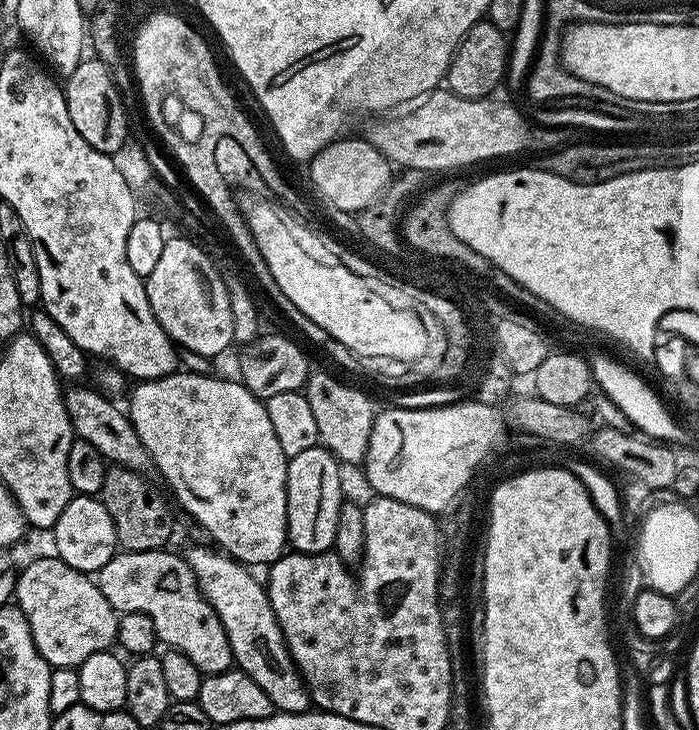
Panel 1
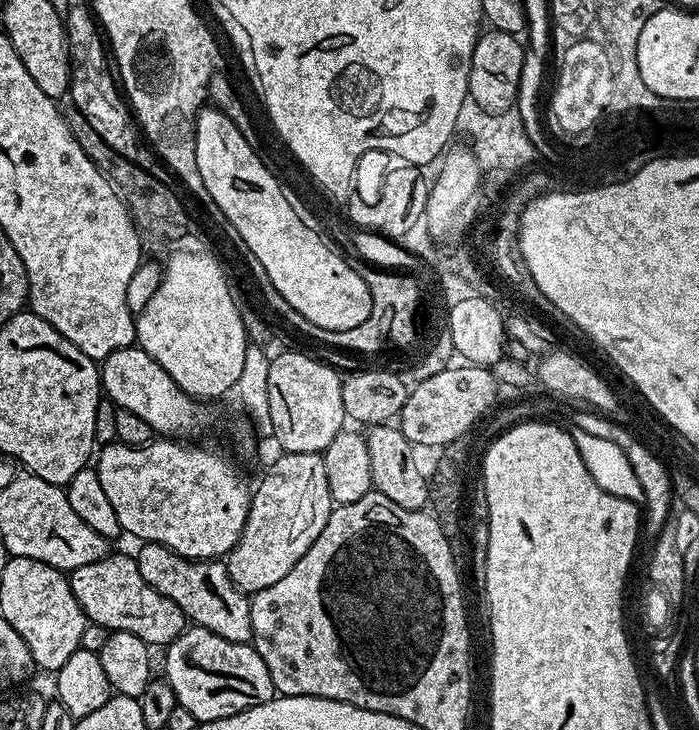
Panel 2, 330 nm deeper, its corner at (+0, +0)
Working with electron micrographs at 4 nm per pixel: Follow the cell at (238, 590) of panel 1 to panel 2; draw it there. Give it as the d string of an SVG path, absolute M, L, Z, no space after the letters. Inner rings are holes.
M144 542L139 547L140 552L135 553L135 558L142 578L146 578L146 582L158 590L158 594L177 604L193 625L209 628L230 642L246 644L251 641L252 601L241 588L234 586L227 563L219 559L187 560L161 544Z

